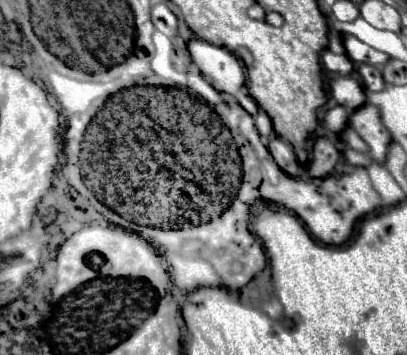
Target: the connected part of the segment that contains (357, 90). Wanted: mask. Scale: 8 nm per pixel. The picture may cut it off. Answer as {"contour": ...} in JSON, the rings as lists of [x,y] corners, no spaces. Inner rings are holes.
{"contour":[[[351,67],[351,73],[345,73],[343,77],[337,77],[335,81],[329,81],[329,89],[333,99],[347,107],[349,111],[359,109],[365,103],[365,89],[361,85],[361,81],[357,79],[355,67]]]}

